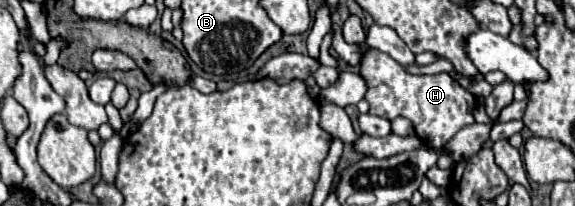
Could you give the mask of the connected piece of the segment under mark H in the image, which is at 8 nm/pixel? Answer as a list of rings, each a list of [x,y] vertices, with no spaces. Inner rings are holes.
[[[370,49],[362,57],[360,75],[366,79],[368,85],[366,101],[370,103],[370,113],[384,119],[410,119],[418,137],[422,137],[422,141],[432,147],[444,147],[458,129],[474,123],[472,111],[476,107],[476,97],[464,91],[448,73],[410,75],[390,55],[378,49]]]

